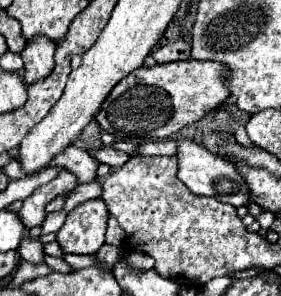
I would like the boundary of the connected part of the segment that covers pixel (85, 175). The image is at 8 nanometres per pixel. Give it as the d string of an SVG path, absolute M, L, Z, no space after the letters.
M70 145L66 151L62 151L58 157L54 157L52 165L66 167L70 173L76 175L76 179L80 183L90 183L96 179L96 171L98 171L100 163L88 151Z

